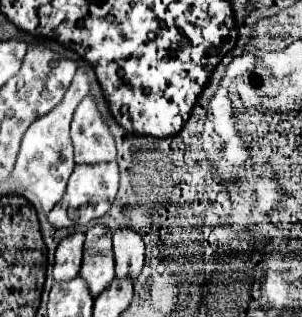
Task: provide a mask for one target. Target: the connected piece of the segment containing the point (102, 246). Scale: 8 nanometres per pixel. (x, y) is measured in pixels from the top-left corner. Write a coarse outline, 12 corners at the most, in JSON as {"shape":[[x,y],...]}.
{"shape":[[91,226],[81,276],[99,296],[115,278],[111,228]]}

